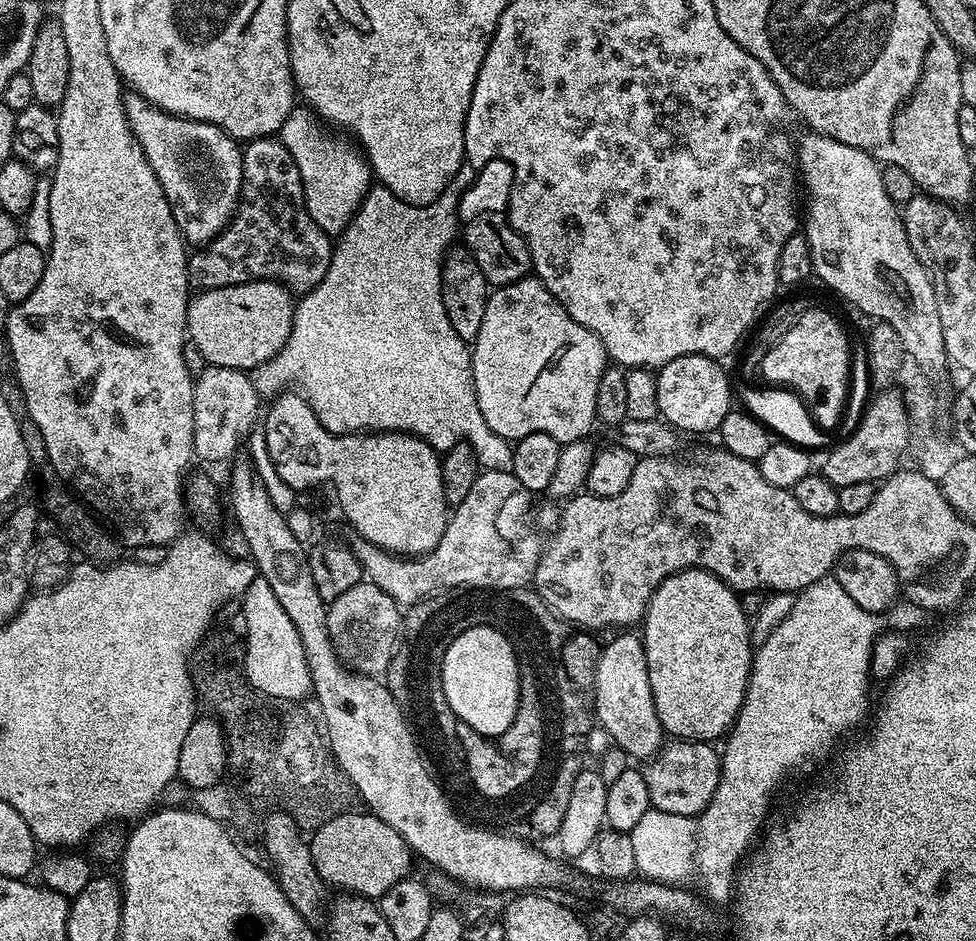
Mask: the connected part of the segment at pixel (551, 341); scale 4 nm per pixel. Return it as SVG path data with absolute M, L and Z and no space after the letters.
M525 278L513 284L493 287L486 302L486 315L476 339L471 341L474 390L478 410L486 418L486 426L503 440L515 442L530 434L550 434L562 446L585 439L592 424L597 423L596 403L598 382L610 366L608 352L602 346L598 334L586 330L535 278Z

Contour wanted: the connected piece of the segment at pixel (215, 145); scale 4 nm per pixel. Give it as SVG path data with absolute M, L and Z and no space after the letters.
M135 94L125 95L124 109L132 136L142 146L158 182L162 182L185 241L192 246L208 244L232 221L240 203L241 145L218 126L172 116Z

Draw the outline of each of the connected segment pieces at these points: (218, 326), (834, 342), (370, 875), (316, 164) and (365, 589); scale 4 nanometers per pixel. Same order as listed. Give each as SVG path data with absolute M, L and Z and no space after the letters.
M251 280L225 288L206 288L188 301L186 336L209 365L254 370L286 346L295 313L293 293L278 280Z
M812 306L804 311L798 318L798 322L783 329L779 339L767 349L765 358L762 360L760 376L768 379L765 381L769 385L783 386L795 392L807 405L812 419L820 428L831 430L830 428L839 422L840 415L844 412L844 403L848 400L848 367L851 364L852 356L848 353L848 336L844 333L843 326L830 313Z
M344 810L315 829L309 839L311 857L315 869L324 882L331 887L338 886L341 891L360 895L365 899L378 900L390 887L407 879L410 875L414 854L408 844L392 826L372 813Z
M296 106L280 127L278 138L288 147L302 174L304 205L312 213L314 222L318 222L323 232L339 234L354 218L374 177L367 160L351 143L348 145L344 140L331 140L323 127L325 125L315 112L304 106Z
M371 582L350 586L328 605L328 633L336 657L345 668L361 675L379 677L393 667L394 654L402 635L402 608L386 590Z

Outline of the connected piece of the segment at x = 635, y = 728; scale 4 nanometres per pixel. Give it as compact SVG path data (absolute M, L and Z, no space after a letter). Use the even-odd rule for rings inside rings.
M616 634L612 641L609 642L605 648L599 649L599 656L596 664L596 682L598 684L597 700L595 702L595 719L598 721L599 727L605 728L608 731L608 739L615 747L621 748L625 754L636 762L647 762L660 751L662 745L666 740L666 733L662 725L660 725L660 719L658 718L658 710L654 706L654 698L652 697L652 691L650 690L650 674L648 673L648 667L646 666L646 650L644 649L644 641L639 635L636 636L620 636L624 634Z

